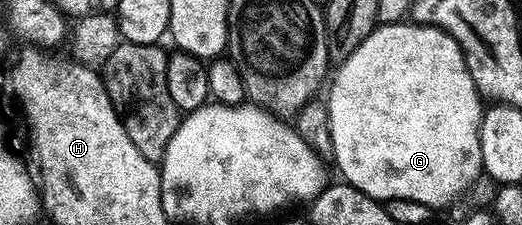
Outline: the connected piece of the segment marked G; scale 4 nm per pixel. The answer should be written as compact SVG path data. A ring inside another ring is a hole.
M410 21L388 22L376 25L372 32L354 52L338 63L339 70L330 79L331 91L325 95L327 115L331 126L331 154L343 173L342 181L348 186L357 188L363 194L387 203L389 200L413 200L417 204L425 204L432 208L447 206L455 202L478 178L483 174L483 157L481 156L481 140L479 139L479 125L483 122L484 103L481 101L479 89L473 84L473 76L463 58L463 49L445 31L438 30L435 26L412 24Z

